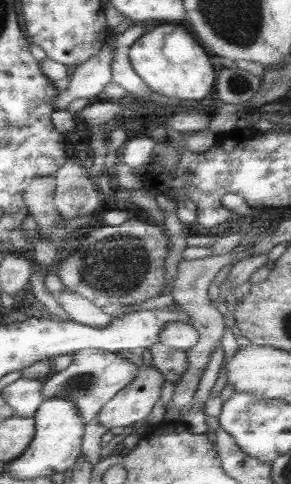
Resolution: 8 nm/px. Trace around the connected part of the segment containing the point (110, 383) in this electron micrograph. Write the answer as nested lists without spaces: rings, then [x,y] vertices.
[[[82,349],[73,352],[72,362],[62,372],[53,373],[44,386],[45,400],[52,397],[66,397],[76,406],[85,422],[98,415],[104,404],[122,390],[137,375],[138,366],[121,358],[116,353],[96,349]]]

